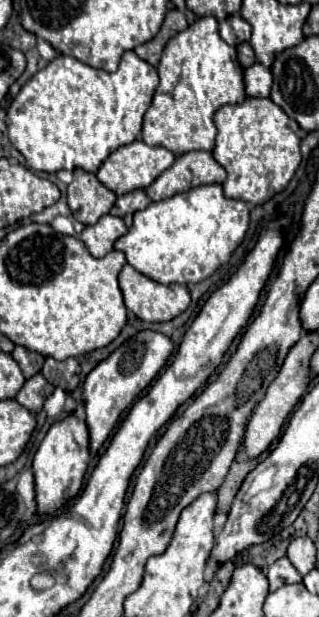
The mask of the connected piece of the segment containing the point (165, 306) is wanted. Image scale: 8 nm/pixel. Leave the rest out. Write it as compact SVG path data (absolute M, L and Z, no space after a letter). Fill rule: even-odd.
M125 264L119 274L125 306L145 322L169 322L187 310L191 296L187 286L165 286Z

